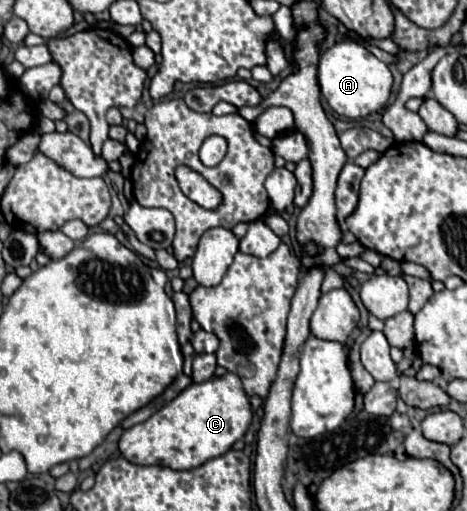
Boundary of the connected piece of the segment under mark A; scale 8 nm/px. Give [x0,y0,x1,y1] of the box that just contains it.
[317,41,393,119]

